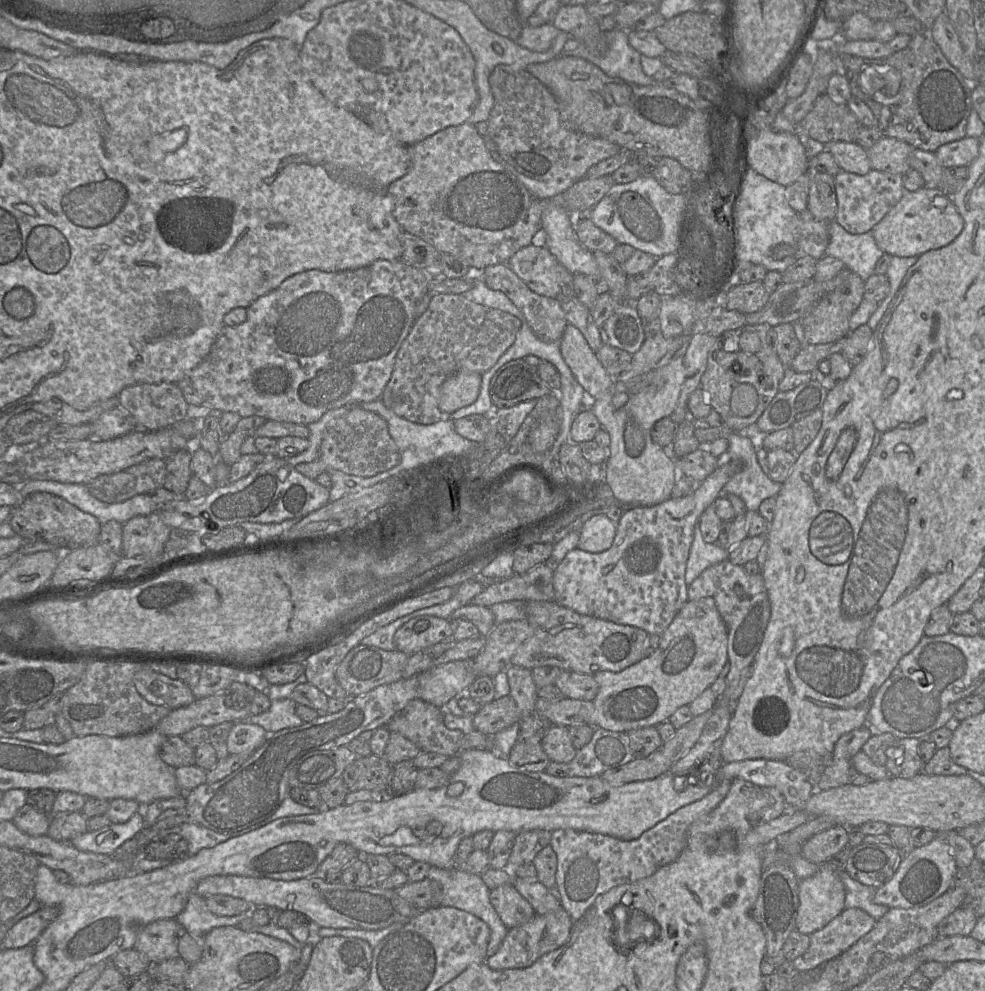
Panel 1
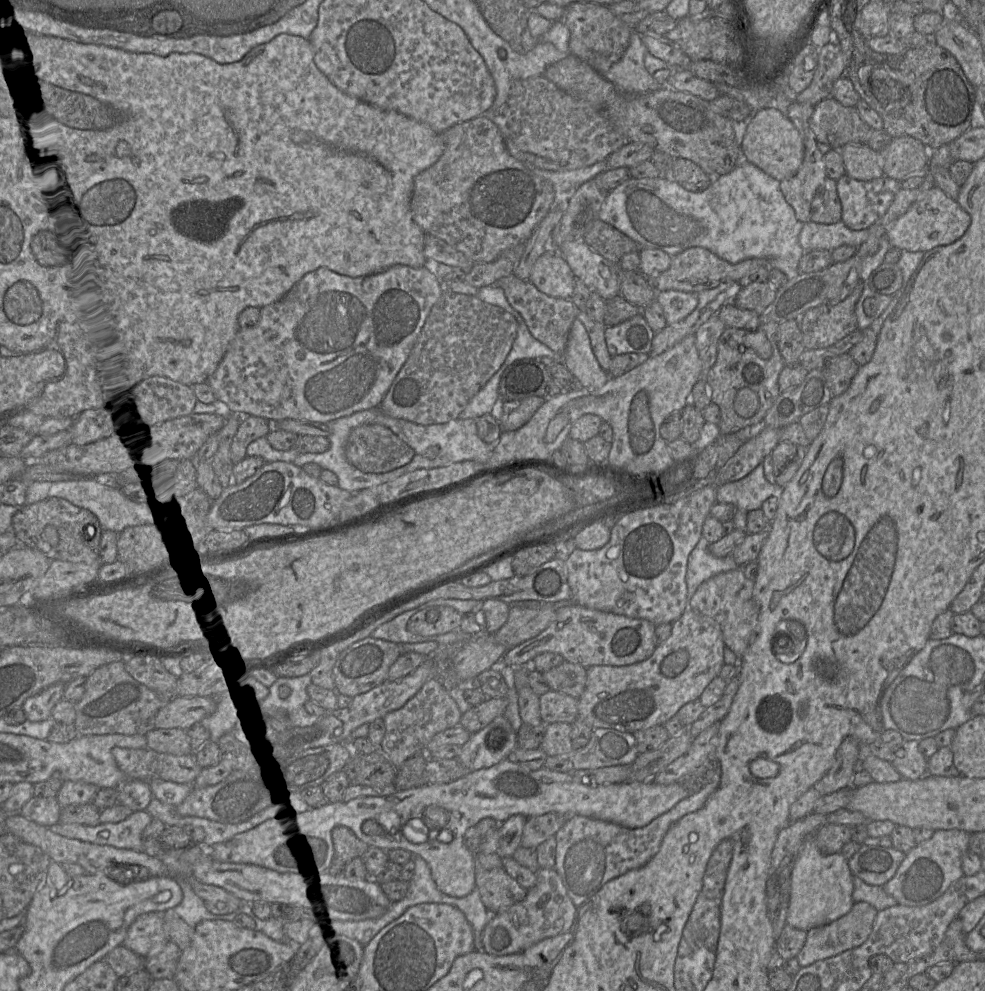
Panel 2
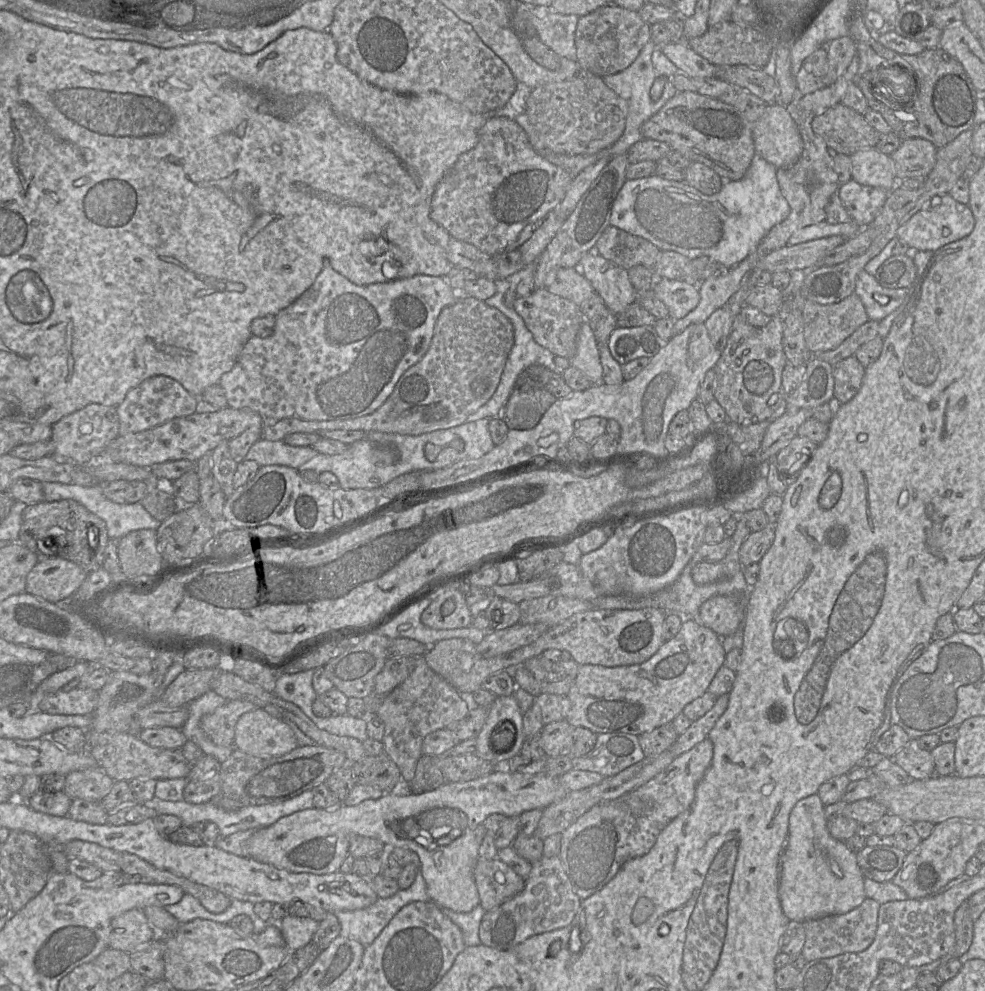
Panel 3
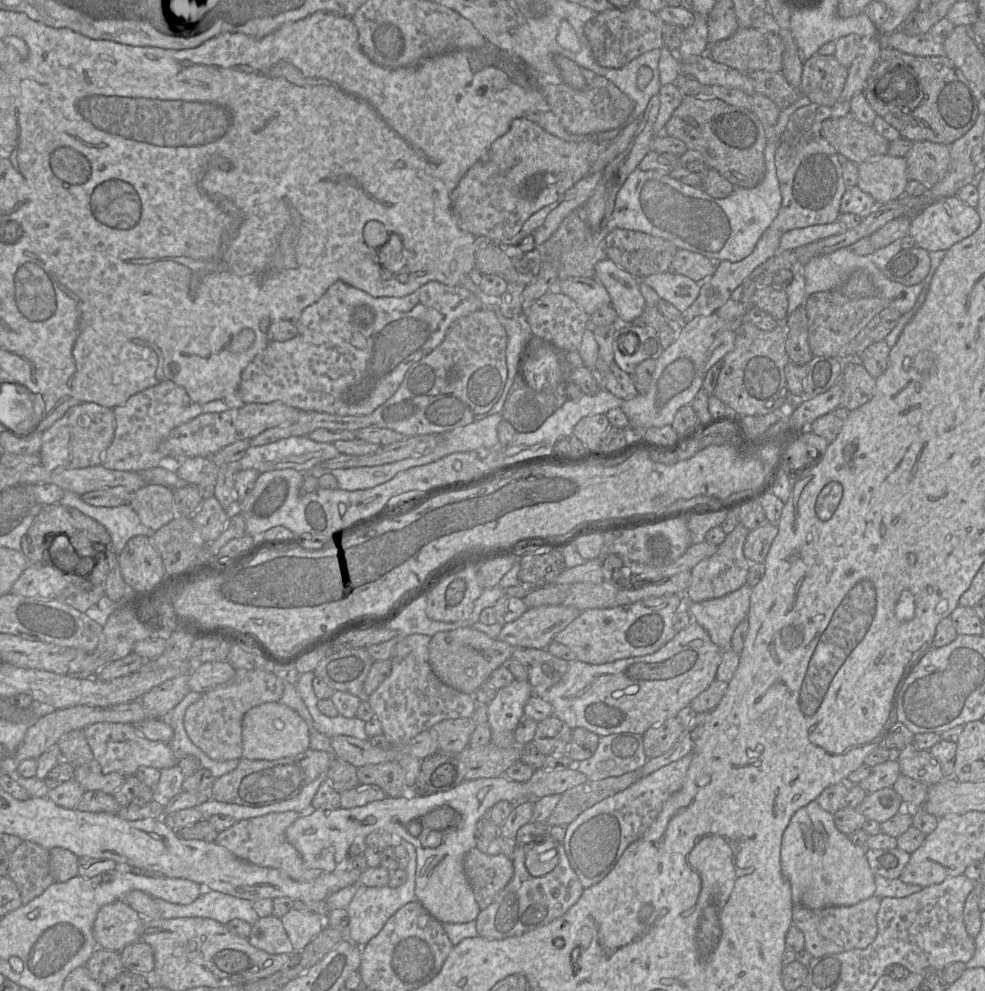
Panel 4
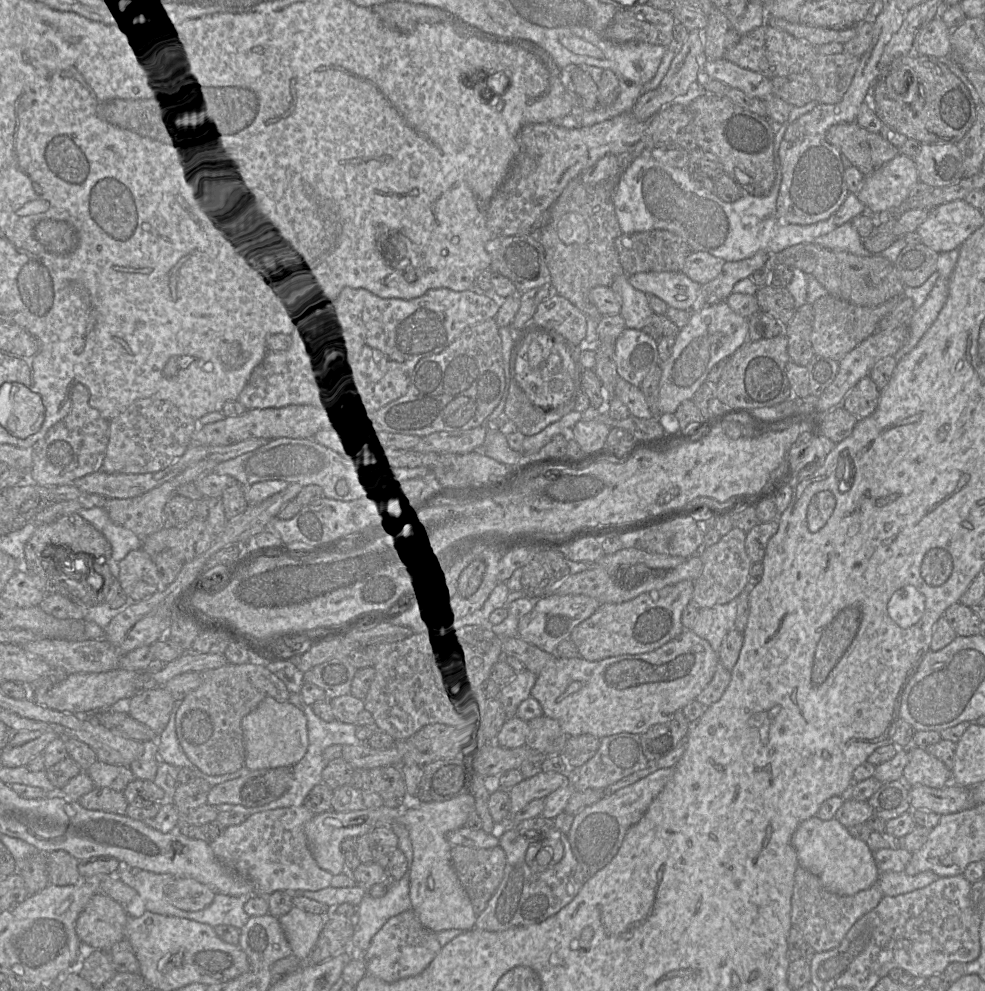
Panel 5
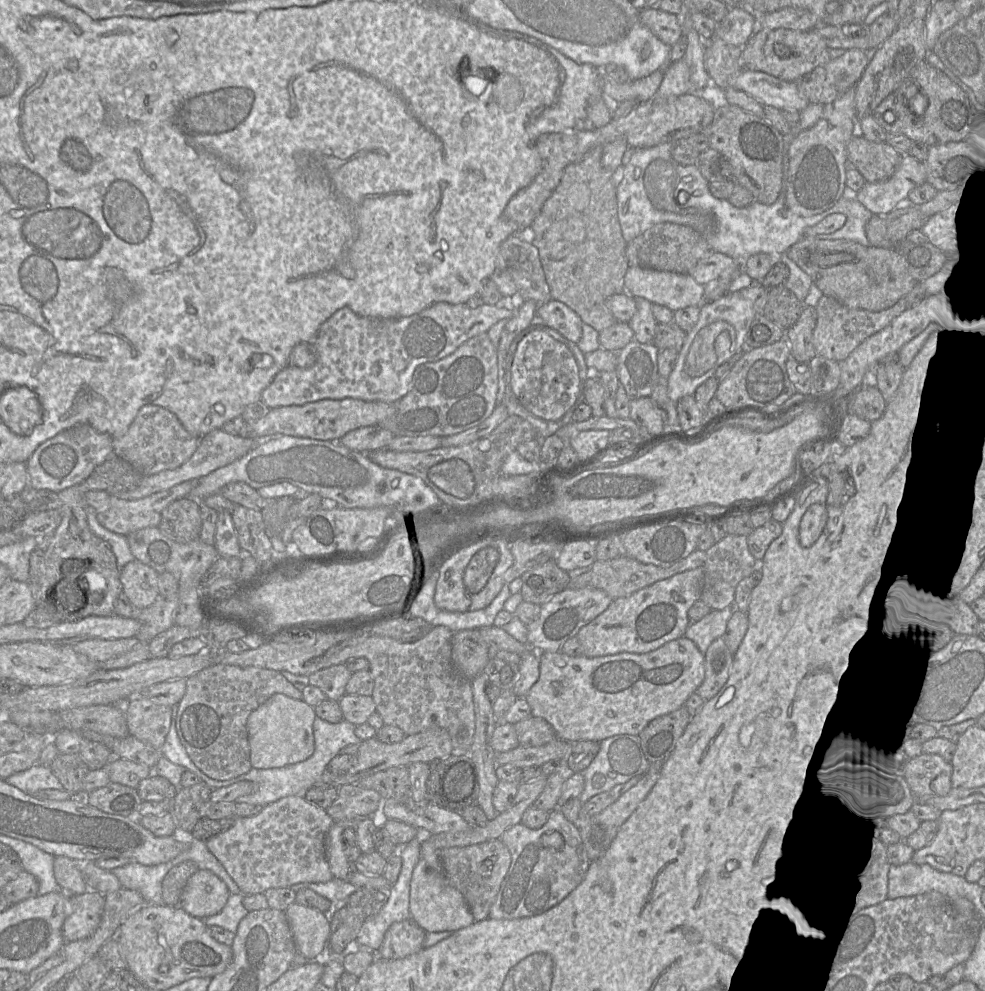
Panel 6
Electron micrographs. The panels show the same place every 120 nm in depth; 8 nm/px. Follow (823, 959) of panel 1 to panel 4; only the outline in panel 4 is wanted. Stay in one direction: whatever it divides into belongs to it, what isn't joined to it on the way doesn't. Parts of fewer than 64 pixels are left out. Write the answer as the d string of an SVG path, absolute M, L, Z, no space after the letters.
M873 895L852 906L832 906L823 909L810 909L794 904L792 924L804 935L804 948L813 957L835 954L851 949L864 949L871 944L878 932L876 916L881 898Z

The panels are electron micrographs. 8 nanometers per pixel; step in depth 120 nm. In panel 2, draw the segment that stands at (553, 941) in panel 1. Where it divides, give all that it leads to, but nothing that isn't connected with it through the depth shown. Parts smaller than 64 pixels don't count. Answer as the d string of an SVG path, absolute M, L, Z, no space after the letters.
M540 868L536 884L527 890L524 900L497 913L484 927L483 951L492 956L522 953L540 941L566 933L571 928L577 907L570 899L555 868Z

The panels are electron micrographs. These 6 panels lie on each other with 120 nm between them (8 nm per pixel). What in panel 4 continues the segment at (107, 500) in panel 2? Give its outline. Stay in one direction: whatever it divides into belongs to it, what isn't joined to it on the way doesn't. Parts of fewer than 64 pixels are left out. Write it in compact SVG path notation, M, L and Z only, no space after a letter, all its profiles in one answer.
M64 490L59 504L75 508L103 525L111 537L113 551L117 556L132 537L150 538L155 532L140 522L138 515L128 504L96 507L85 503L80 495L68 490Z

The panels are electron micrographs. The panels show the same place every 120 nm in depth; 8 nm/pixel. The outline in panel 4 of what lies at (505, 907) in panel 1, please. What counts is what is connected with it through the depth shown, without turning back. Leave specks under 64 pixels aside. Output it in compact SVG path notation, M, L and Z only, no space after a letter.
M476 848L465 855L463 866L481 910L496 899L514 874L512 860L507 856L487 855Z

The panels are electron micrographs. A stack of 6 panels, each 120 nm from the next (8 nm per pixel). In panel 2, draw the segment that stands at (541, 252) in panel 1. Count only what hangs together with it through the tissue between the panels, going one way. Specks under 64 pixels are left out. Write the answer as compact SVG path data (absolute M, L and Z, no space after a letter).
M549 247L536 260L528 281L548 296L568 299L573 294L576 277L557 250Z

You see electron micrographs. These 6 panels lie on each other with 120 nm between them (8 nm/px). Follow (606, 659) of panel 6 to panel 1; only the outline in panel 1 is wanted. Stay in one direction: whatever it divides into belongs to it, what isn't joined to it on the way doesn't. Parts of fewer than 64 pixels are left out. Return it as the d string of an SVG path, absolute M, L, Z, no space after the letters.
M712 597L687 600L674 619L660 635L658 648L641 661L620 672L598 671L593 677L599 686L593 700L596 727L614 732L626 732L643 727L656 727L669 720L681 706L689 705L718 678L728 661L728 632Z

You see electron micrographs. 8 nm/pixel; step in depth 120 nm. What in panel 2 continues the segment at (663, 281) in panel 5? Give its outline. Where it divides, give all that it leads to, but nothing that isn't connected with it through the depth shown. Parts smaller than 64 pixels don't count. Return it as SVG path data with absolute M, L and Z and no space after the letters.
M668 290L657 293L656 300L663 308L668 325L682 321L690 315L698 305L695 293Z

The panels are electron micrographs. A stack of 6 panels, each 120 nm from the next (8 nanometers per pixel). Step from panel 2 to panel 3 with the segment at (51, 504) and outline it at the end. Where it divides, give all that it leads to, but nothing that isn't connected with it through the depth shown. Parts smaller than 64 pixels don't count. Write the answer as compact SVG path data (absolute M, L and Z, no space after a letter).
M74 500L39 502L28 505L22 512L18 542L42 558L42 545L47 538L56 537L59 555L90 573L102 567L104 552L109 541L105 522Z

